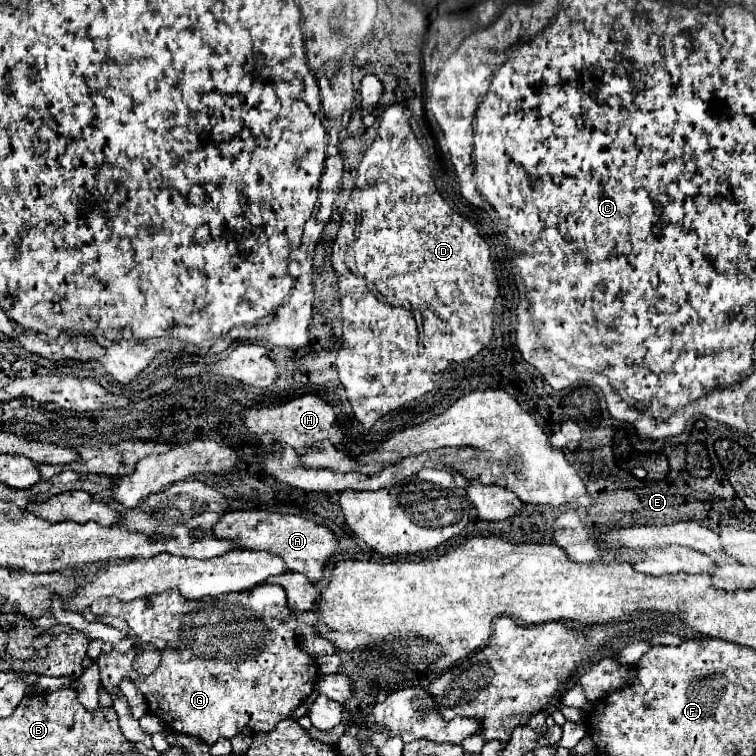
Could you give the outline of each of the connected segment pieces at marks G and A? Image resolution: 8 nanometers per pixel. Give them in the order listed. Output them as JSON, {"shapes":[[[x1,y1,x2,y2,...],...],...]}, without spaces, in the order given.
{"shapes":[[[259,585,251,591,217,595,215,599,207,597,199,601,183,599,177,589,163,591,159,595,145,595,129,603,107,597,95,601,89,611,93,615,117,617,125,621,139,645,151,643,161,653,161,663,151,675,135,673,135,649,127,653,101,653,97,661,101,685,113,695,123,679,133,679,137,691,147,701,149,713,157,715,167,731,199,737,207,745,215,745,219,737,231,739,241,729,249,729,253,733,267,733,275,729,279,721,289,719,291,713,313,693,319,679,315,659,307,655,295,639,297,619,295,613,289,611,287,595,279,585]],[[265,509,223,513,219,523,215,523,213,535,219,539,231,539,233,543,239,543,241,549,271,551,273,555,283,557,291,573,303,573,311,583,317,583,323,577,323,567,339,541,325,525,317,525,299,515,279,515]]]}

